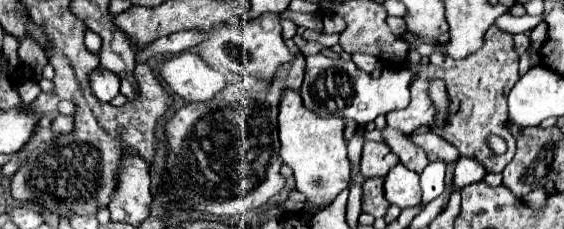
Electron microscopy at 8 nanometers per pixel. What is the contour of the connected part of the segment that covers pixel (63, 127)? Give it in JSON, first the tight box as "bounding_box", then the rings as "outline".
{"bounding_box":[51,116,73,136],"outline":[[[57,116],[51,128],[53,128],[53,134],[55,134],[55,136],[67,134],[67,132],[71,134],[71,132],[73,132],[73,118],[69,118],[69,116]]]}

